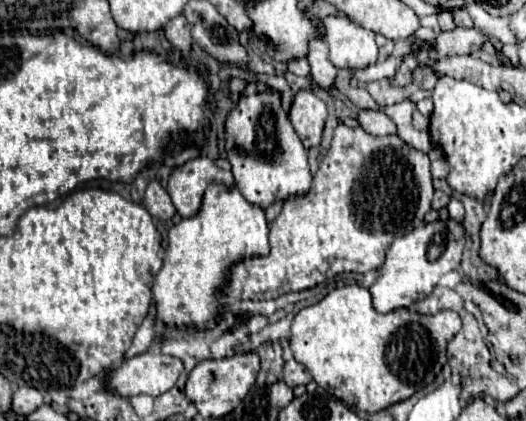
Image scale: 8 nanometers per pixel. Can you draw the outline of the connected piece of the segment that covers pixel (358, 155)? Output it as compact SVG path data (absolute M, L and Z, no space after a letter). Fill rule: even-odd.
M340 124L336 130L334 130L334 140L332 140L332 146L328 150L328 154L324 156L322 164L320 164L320 170L316 172L314 180L312 180L312 190L310 194L306 196L300 196L300 198L290 198L288 202L284 202L282 206L282 212L280 216L274 220L274 224L270 226L270 254L264 256L264 258L250 258L250 260L244 260L244 262L238 262L234 268L232 268L232 274L230 274L230 282L224 290L224 304L232 302L234 300L274 300L282 294L288 294L288 292L300 292L300 290L308 290L308 288L314 288L316 284L328 280L328 278L334 278L338 274L344 274L344 272L360 272L360 274L366 274L370 270L376 270L382 266L384 262L384 254L388 250L388 246L400 238L400 236L406 236L410 234L414 228L420 228L424 224L424 214L430 210L430 202L432 202L432 194L434 194L434 188L432 188L432 176L430 176L430 160L428 160L428 154L424 152L418 152L414 150L412 146L408 146L406 142L402 142L398 136L370 136L366 134L360 126L358 128L348 128L344 124Z

